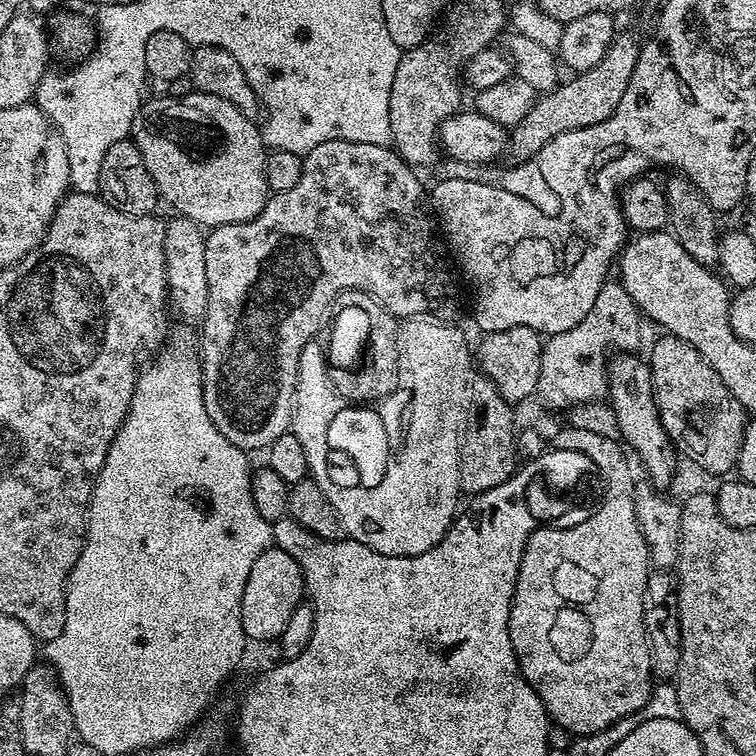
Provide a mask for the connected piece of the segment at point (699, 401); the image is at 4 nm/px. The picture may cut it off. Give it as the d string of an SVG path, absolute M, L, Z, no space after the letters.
M660 334L652 344L652 353L646 356L652 371L652 393L662 426L679 455L704 472L723 477L740 463L742 438L746 427L744 407L726 390L722 378L694 346L682 342L682 338Z

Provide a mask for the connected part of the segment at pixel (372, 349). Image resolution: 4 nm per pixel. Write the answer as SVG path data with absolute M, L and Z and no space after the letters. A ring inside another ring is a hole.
M348 289L332 300L333 311L343 307L351 310L357 317L366 316L370 321L368 343L364 351L362 363L354 368L340 368L331 365L327 372L332 391L339 399L352 404L372 404L394 393L402 376L402 357L399 347L399 323L397 317L389 314L376 299L362 291ZM348 300L348 309L344 305ZM358 370L358 372L356 372Z

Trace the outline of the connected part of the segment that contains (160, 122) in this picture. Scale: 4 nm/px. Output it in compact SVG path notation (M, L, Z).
M194 91L186 94L186 98L161 96L161 100L141 103L130 133L142 154L142 162L146 162L146 170L150 170L150 178L154 178L154 186L160 191L161 201L208 230L258 218L270 193L264 169L266 145L257 121L214 94Z

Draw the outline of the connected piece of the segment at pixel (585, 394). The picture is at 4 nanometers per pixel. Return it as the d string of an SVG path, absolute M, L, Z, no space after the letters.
M609 278L605 280L602 290L598 290L598 298L594 298L594 306L590 310L590 314L586 314L586 318L582 318L582 322L578 322L578 326L574 326L570 330L562 330L562 334L554 334L543 341L540 350L538 386L536 387L539 399L544 399L552 408L565 408L565 410L571 410L575 408L577 404L590 404L603 401L608 391L608 369L610 367L610 355L608 356L608 351L610 351L611 348L617 348L615 351L620 354L635 353L637 351L636 347L640 344L640 320L642 321L642 313L640 309L637 308L635 302L632 301L630 294L626 294L626 290L620 284L619 279Z

